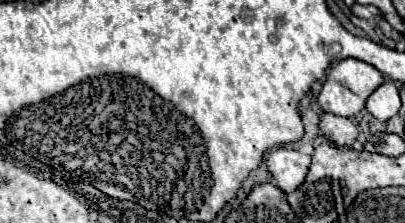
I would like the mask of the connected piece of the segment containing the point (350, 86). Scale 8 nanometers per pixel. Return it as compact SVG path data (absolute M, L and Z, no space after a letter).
M357 58L337 62L317 96L323 112L331 114L359 114L365 108L369 94L383 82L383 74L371 64Z

